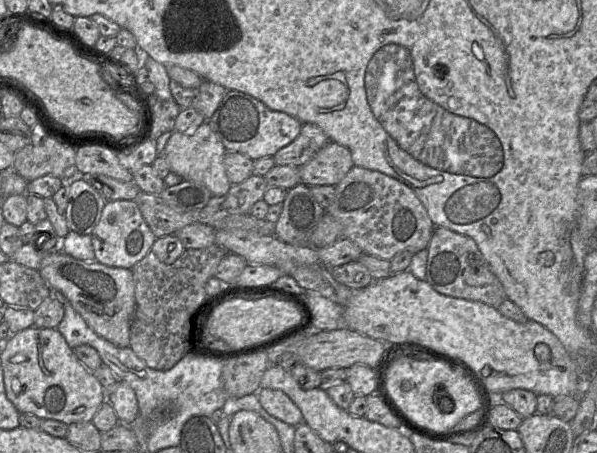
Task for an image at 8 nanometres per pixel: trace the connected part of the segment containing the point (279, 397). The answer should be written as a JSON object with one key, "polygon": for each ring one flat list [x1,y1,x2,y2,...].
{"polygon":[[261,388,257,396,262,407,273,417,294,427,304,422,301,410,283,391]]}

